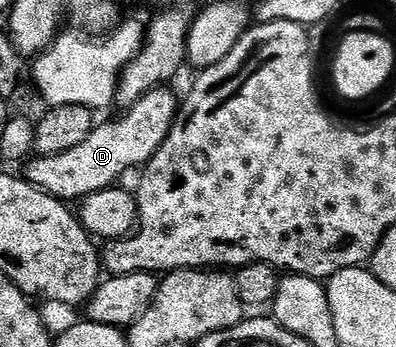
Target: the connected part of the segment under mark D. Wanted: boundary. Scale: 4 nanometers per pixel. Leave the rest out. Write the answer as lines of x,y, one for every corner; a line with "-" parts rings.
161,87
142,95
138,103
127,106
121,112
124,114
117,121
97,124
90,135
78,143
78,147
62,151
62,155
33,156
23,166
24,180
65,203
79,203
98,191
113,188
119,182
116,181
119,177
126,176
131,169
139,170
147,165
158,147
166,143
166,135
170,135
181,107
178,97
176,101
170,90

